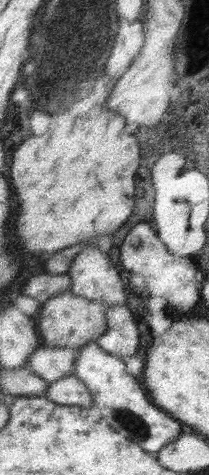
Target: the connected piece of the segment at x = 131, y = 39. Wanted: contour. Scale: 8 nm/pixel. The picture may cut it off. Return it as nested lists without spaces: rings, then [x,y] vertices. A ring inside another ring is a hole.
[[[119,16],[117,24],[115,44],[104,68],[105,75],[115,82],[129,69],[145,43],[141,18],[128,22]]]

